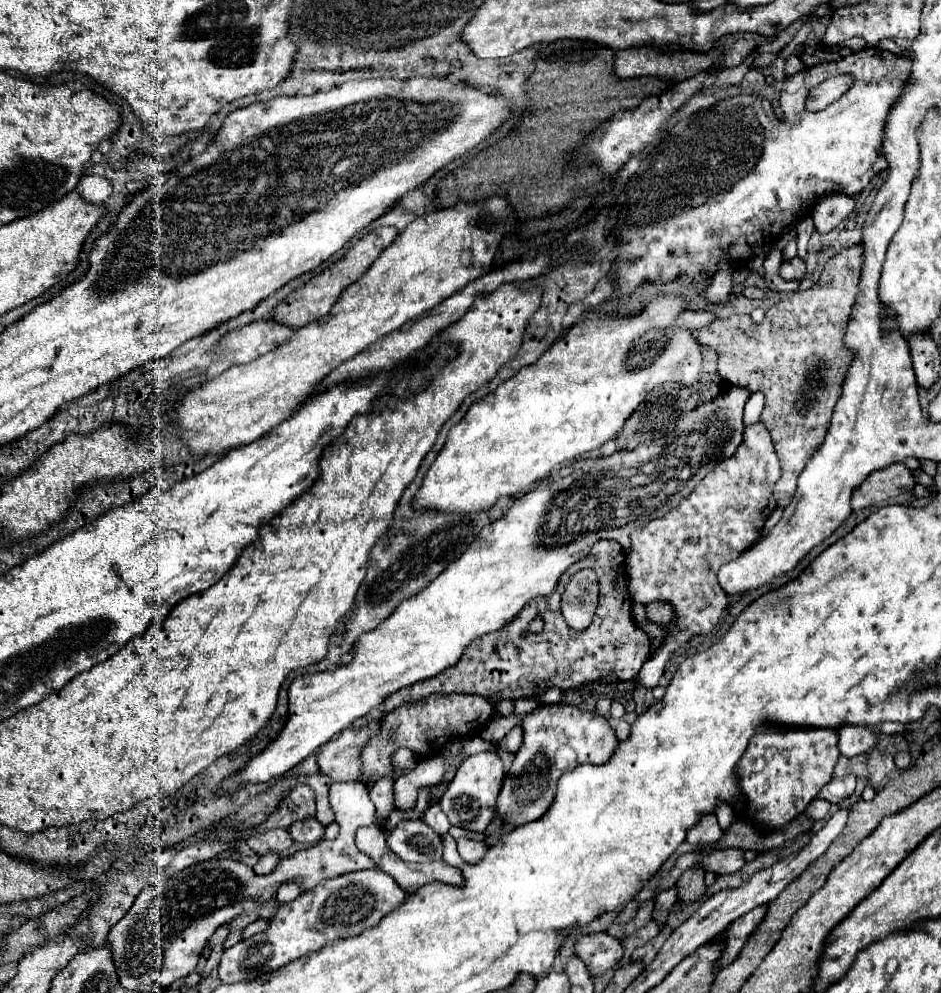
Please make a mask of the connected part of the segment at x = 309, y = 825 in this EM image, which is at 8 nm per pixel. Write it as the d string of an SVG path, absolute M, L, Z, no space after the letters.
M309 817L309 819L303 819L303 821L295 821L287 827L287 833L291 835L293 841L297 843L305 843L305 845L313 845L315 841L321 839L323 835L323 825L315 819L315 817Z

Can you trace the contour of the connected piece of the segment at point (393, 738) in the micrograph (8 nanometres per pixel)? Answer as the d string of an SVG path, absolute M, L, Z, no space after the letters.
M433 693L419 701L407 701L381 719L381 733L373 737L369 745L363 747L363 775L367 779L377 781L379 777L391 773L389 757L399 747L409 747L417 753L417 757L425 757L427 753L423 753L423 745L443 747L455 735L467 735L467 733L479 731L491 719L493 711L495 711L493 705L481 695Z

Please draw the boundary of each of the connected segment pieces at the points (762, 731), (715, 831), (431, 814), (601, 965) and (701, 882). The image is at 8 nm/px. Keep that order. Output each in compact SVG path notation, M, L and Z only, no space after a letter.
M759 725L735 769L743 797L743 805L735 811L735 817L769 831L793 821L833 777L837 759L839 737L831 727L795 729L785 725Z
M707 813L703 815L689 831L687 831L687 841L691 845L699 845L699 843L715 843L719 837L723 835L719 823L717 823L717 817L713 813Z
M433 805L433 807L429 807L427 811L425 811L425 815L423 815L423 821L435 831L435 833L439 833L439 835L443 835L443 833L447 833L449 831L449 821L447 821L447 817L441 813L441 809L439 809L439 805Z
M607 933L581 935L575 941L573 951L575 951L575 957L579 957L589 967L593 977L601 977L623 955L621 941Z
M689 867L677 879L679 899L681 901L695 901L705 893L705 869L703 867Z

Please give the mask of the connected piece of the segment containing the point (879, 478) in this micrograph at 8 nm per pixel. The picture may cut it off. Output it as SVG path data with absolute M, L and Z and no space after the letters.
M895 463L887 469L881 469L877 473L871 473L855 491L851 497L851 509L861 511L865 507L877 505L889 497L899 495L905 489L911 489L915 485L913 471L907 469L901 463Z

